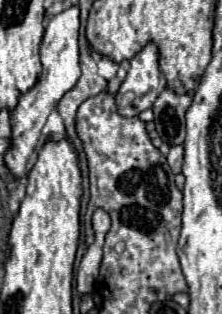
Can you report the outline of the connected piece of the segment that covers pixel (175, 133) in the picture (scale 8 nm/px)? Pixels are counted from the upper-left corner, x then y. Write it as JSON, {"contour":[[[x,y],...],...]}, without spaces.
{"contour":[[[166,86],[152,106],[156,132],[170,146],[184,144],[184,114],[190,108],[190,98],[192,94],[176,94],[170,86]]]}

